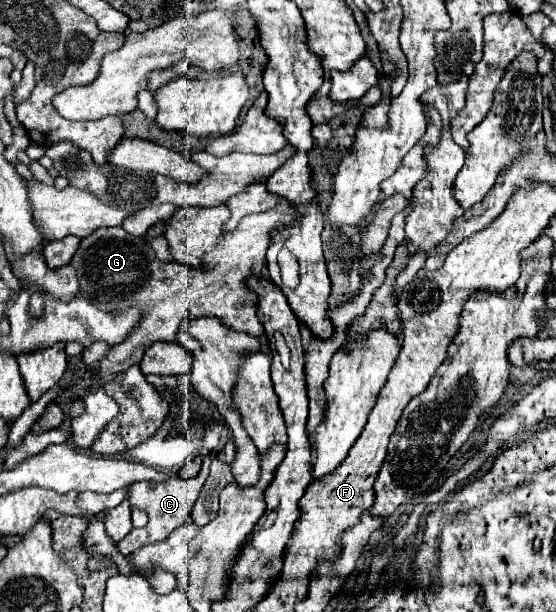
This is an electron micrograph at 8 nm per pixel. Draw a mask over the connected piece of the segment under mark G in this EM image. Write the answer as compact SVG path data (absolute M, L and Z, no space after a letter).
M284 198L268 212L244 216L236 230L228 232L212 252L202 256L206 266L202 270L178 262L160 262L144 238L130 236L122 228L100 228L88 238L82 238L78 252L70 262L78 272L80 292L90 300L94 298L94 304L104 312L114 312L122 306L134 304L144 310L144 316L134 328L132 336L110 348L102 362L102 376L110 380L118 372L138 364L144 350L154 342L176 344L180 324L186 318L216 316L218 320L224 320L228 328L236 328L266 340L264 328L256 316L260 298L256 292L248 292L246 280L252 276L266 276L266 250L272 244L272 232L292 226L296 220L300 220L300 216L302 214Z

